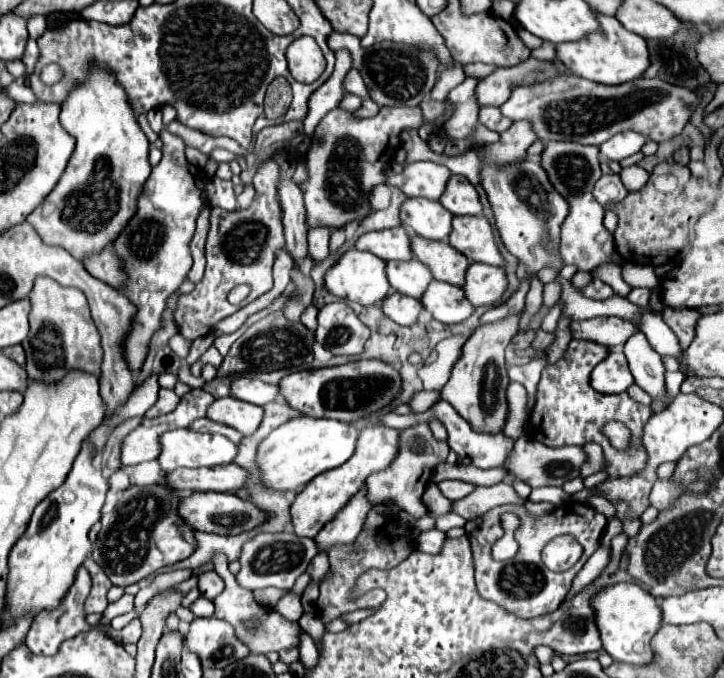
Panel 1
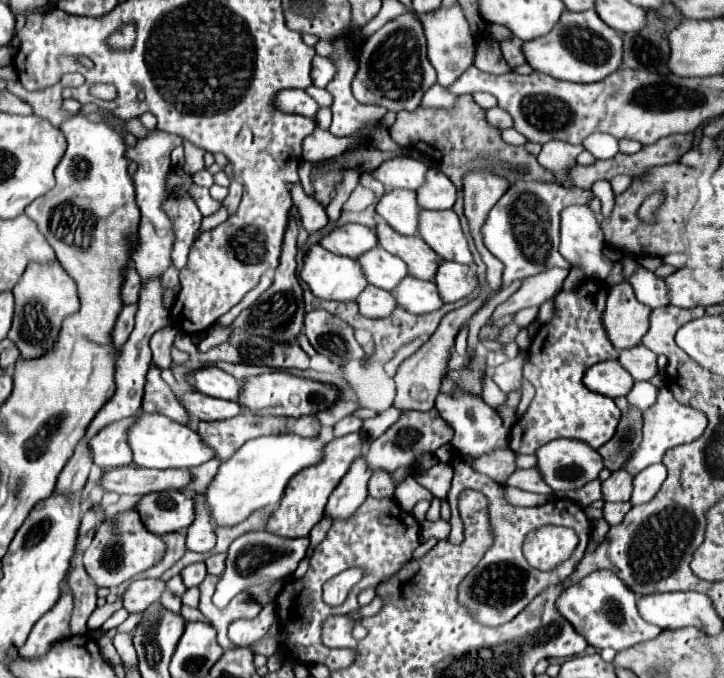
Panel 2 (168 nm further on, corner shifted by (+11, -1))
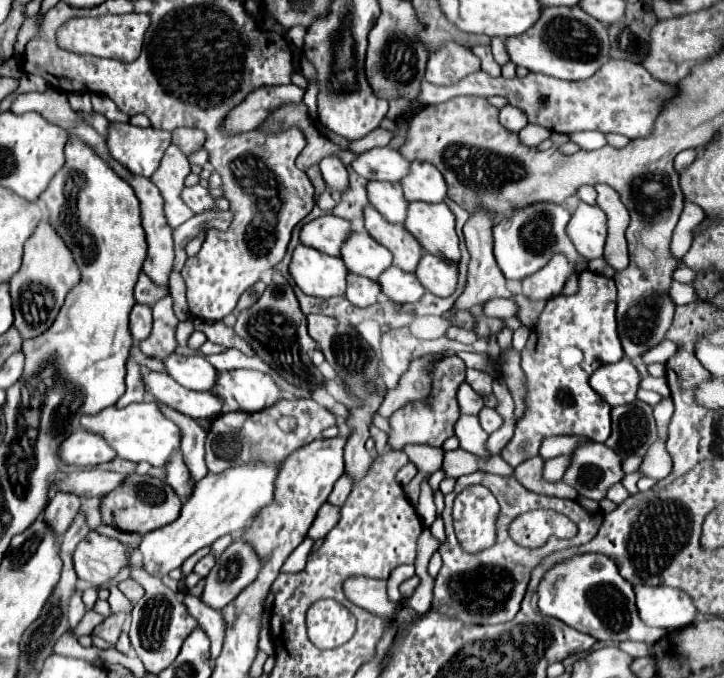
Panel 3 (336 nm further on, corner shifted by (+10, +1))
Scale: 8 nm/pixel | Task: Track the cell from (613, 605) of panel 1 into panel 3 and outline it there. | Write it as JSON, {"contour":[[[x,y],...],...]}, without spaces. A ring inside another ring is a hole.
{"contour":[[[583,553],[553,565],[543,575],[537,593],[537,605],[543,615],[555,617],[599,641],[659,641],[667,633],[665,629],[647,627],[639,619],[633,585],[619,575],[617,565],[607,555]]]}

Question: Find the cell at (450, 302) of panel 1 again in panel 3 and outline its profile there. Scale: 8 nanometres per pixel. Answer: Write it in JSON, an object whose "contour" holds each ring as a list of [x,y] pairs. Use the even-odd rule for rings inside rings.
{"contour":[[[397,267],[385,269],[377,283],[381,285],[381,291],[395,303],[415,303],[425,293],[425,289],[413,273],[405,273]]]}

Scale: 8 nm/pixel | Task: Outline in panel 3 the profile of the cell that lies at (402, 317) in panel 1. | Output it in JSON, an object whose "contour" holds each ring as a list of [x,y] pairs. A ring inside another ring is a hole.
{"contour":[[[349,273],[349,285],[345,291],[345,297],[355,305],[355,307],[369,307],[377,303],[377,297],[381,293],[381,287],[377,281],[365,279],[361,275],[351,275]]]}

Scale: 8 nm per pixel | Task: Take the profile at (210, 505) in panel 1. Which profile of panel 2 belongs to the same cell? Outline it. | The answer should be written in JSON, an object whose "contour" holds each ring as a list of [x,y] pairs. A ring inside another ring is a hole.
{"contour":[[[174,489],[144,495],[136,509],[148,531],[156,535],[188,529],[196,517],[196,501]]]}

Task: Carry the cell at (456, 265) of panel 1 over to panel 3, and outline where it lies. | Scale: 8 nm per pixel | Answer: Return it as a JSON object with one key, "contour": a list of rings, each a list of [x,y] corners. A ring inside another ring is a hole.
{"contour":[[[371,205],[365,207],[365,229],[367,233],[379,241],[383,247],[387,247],[393,253],[393,263],[395,267],[403,271],[415,271],[419,259],[421,259],[421,245],[415,241],[415,237],[403,227],[403,225],[393,225],[377,213]]]}

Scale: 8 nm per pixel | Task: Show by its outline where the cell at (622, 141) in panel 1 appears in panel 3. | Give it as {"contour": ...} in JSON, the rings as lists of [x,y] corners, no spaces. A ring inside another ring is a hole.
{"contour":[[[581,131],[581,133],[571,133],[569,139],[573,143],[577,143],[581,149],[585,151],[591,151],[591,149],[601,149],[607,145],[605,141],[605,135],[599,133],[599,131]]]}

